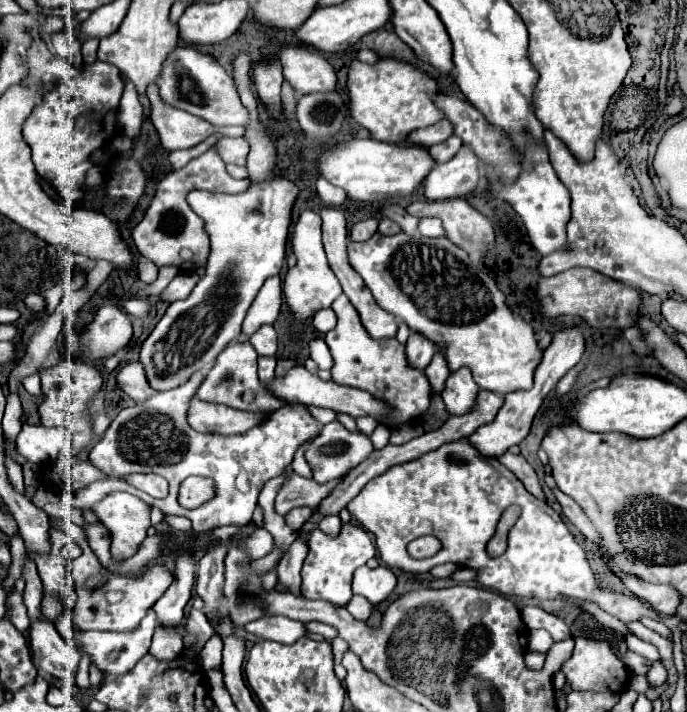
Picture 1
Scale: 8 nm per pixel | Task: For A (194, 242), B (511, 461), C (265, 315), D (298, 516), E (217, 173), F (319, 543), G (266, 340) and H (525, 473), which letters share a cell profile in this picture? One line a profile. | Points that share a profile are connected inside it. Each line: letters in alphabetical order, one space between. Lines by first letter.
A E
B H
C
D
F
G

